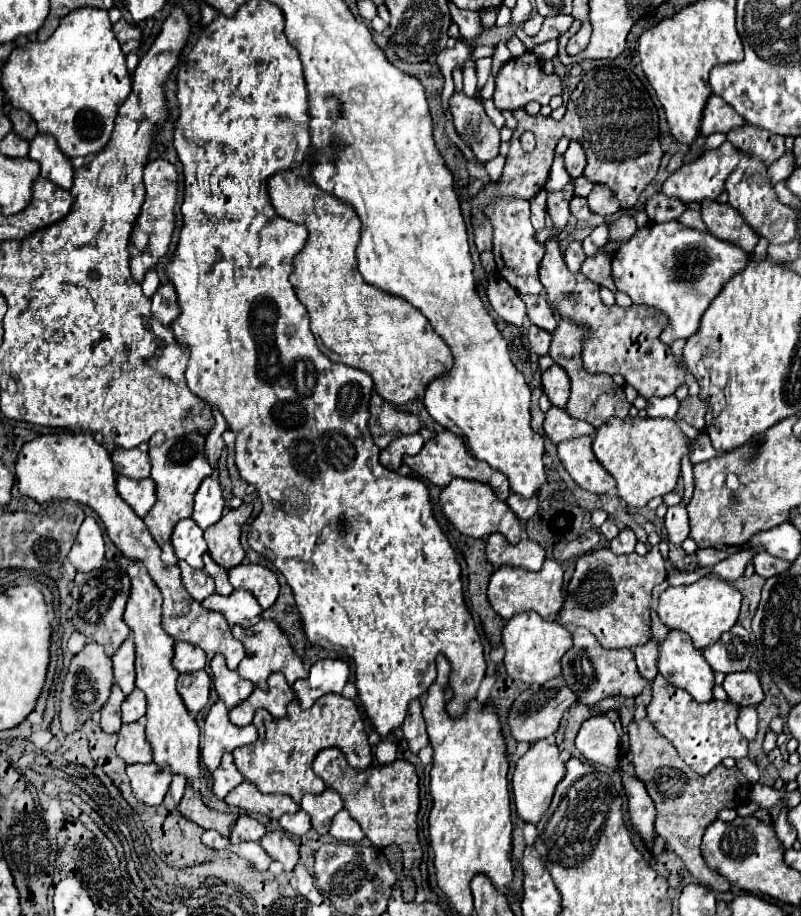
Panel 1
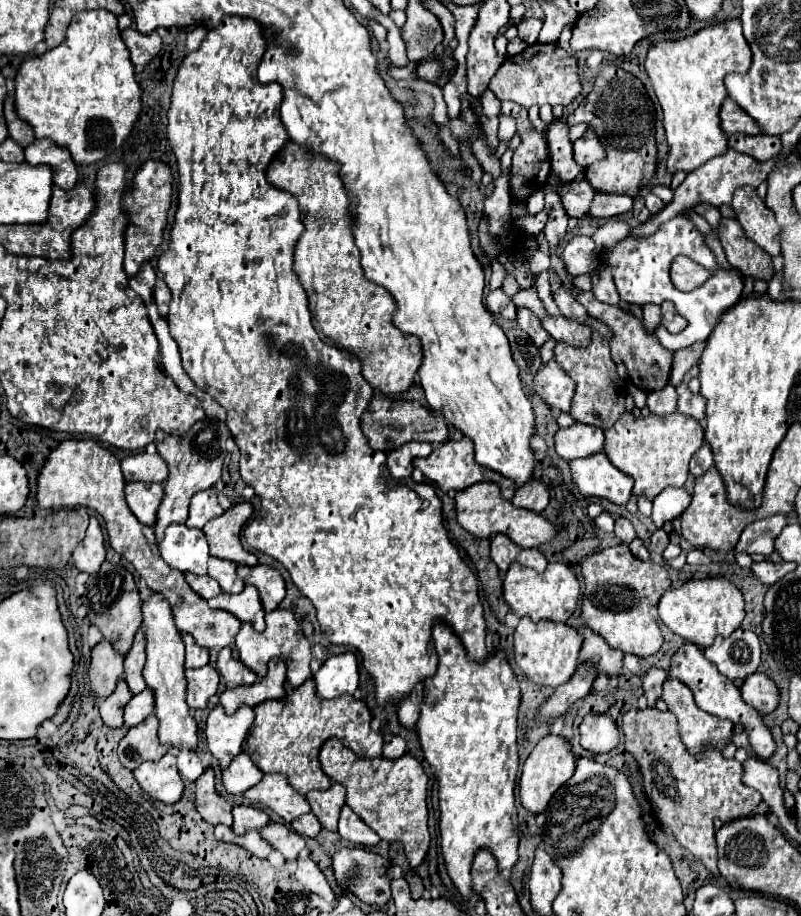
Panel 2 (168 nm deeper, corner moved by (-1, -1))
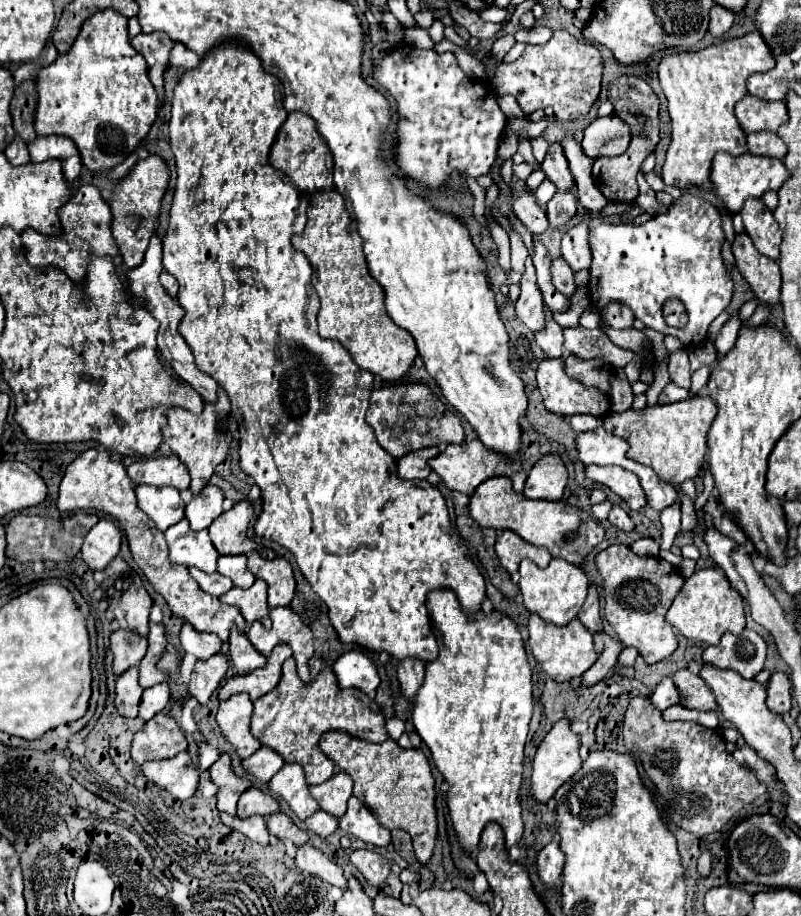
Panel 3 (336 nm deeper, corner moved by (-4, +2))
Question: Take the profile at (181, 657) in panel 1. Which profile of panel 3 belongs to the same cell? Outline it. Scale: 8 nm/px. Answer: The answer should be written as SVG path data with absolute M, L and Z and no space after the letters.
M189 623L183 625L183 629L179 633L179 639L181 639L181 645L183 645L185 653L191 653L201 661L207 661L209 657L213 657L215 653L221 651L221 639L217 639L217 635L199 633Z

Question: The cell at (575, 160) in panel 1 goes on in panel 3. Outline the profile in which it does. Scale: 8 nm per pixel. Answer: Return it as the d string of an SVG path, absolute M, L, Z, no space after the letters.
M617 115L595 119L585 131L581 147L587 157L615 157L629 147L629 127Z

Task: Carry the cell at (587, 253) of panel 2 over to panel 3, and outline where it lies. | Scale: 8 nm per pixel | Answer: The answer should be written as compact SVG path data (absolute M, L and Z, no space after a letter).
M587 221L569 229L561 239L561 257L573 271L591 267L591 247L589 247L589 227Z

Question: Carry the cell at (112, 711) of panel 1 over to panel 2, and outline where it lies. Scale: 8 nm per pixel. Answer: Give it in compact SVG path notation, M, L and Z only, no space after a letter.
M120 678L116 690L100 702L100 714L102 714L102 720L104 720L106 726L112 726L112 728L124 726L124 718L122 718L124 716L124 706L130 702L130 698L132 698L130 688Z

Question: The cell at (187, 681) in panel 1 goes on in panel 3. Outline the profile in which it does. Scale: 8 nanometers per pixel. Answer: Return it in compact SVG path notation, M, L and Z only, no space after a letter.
M217 653L207 661L197 661L191 673L191 681L189 681L189 693L191 697L195 697L199 703L207 703L209 697L213 695L213 691L221 685L221 679L227 673L227 659L225 655Z

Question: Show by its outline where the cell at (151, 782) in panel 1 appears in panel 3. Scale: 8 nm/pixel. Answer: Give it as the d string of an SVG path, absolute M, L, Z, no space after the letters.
M187 751L177 753L171 759L147 761L141 769L147 781L169 791L177 799L189 799L199 783L199 773L193 769Z

